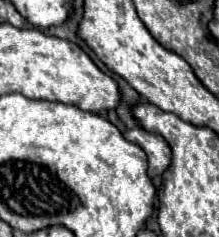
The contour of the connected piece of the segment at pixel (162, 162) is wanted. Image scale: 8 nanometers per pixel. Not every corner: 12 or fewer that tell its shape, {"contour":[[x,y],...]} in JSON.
{"contour":[[141,126],[125,138],[147,152],[149,176],[161,176],[171,164],[171,148],[161,134]]}

